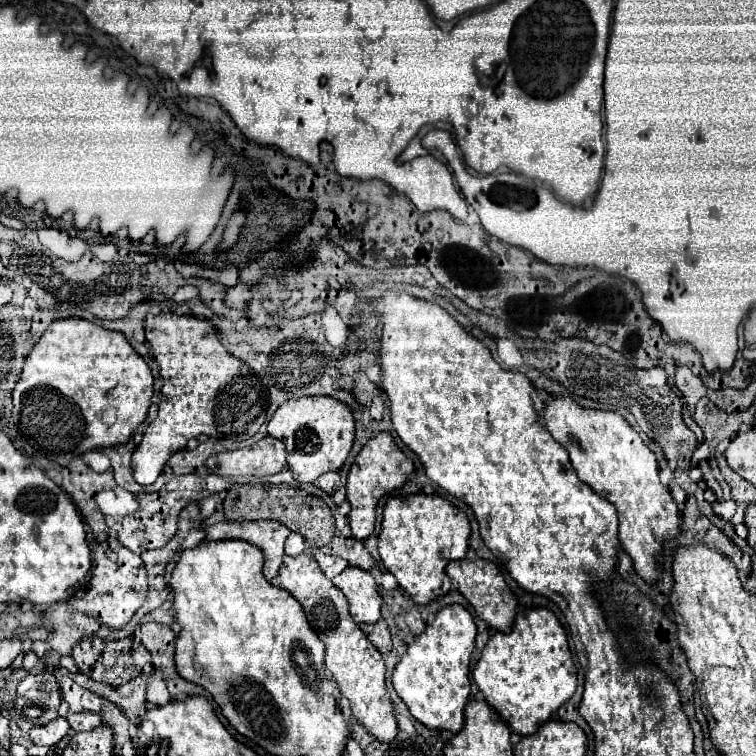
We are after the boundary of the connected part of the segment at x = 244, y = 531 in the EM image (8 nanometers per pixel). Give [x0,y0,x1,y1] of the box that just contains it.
[205,521,289,581]

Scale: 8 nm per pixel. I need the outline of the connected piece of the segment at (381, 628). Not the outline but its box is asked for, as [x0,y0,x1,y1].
[359,619,391,655]

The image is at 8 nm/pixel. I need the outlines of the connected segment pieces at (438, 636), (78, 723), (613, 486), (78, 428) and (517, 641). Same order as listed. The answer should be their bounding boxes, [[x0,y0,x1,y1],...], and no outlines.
[[391,605,477,733],[67,713,101,731],[541,397,681,585],[13,319,153,467],[473,607,577,733]]

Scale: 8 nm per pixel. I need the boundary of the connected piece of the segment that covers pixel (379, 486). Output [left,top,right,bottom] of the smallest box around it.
[347,431,413,541]

